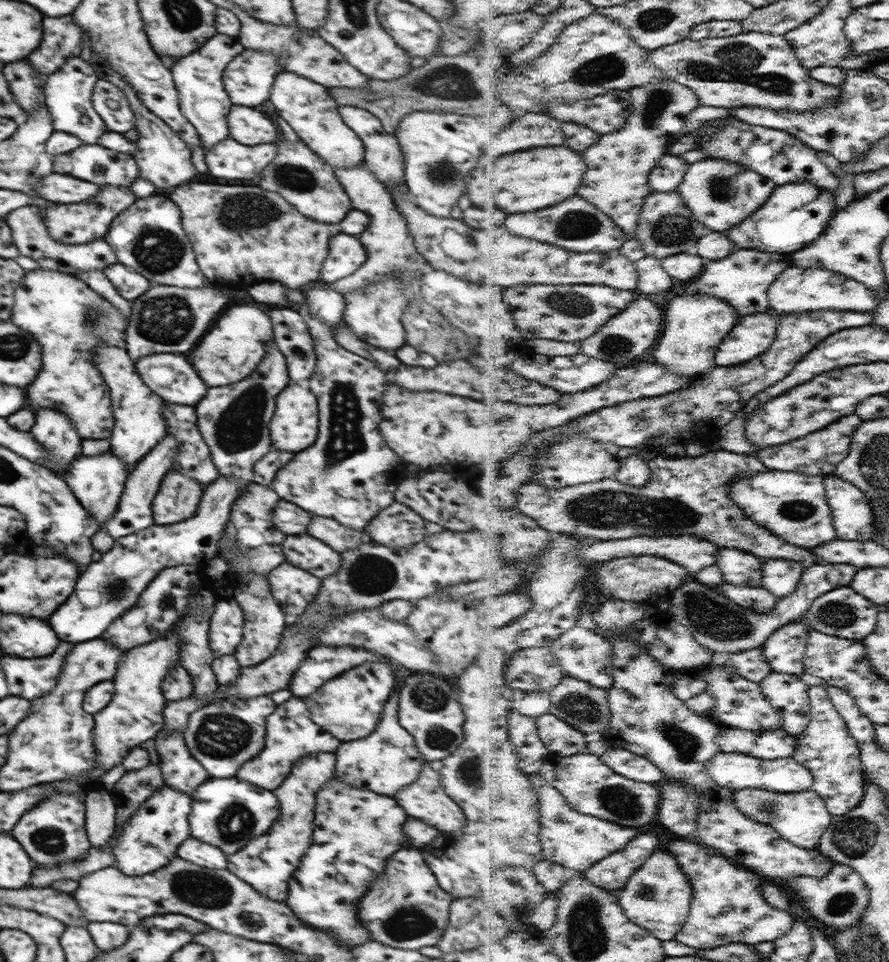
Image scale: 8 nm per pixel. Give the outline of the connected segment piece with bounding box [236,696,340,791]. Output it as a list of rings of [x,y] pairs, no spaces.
[[[293,696],[290,700],[277,705],[276,710],[267,716],[266,719],[266,748],[248,764],[239,768],[236,773],[238,780],[246,780],[250,784],[256,784],[258,787],[274,790],[282,784],[282,780],[290,774],[292,764],[304,756],[304,754],[314,754],[333,752],[338,748],[340,740],[336,740],[332,734],[324,732],[318,724],[310,720],[310,712],[306,704],[300,700],[300,697]]]

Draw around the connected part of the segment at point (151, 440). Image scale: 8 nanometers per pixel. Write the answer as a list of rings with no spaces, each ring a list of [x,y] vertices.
[[[99,344],[93,354],[94,364],[110,388],[112,406],[116,408],[116,412],[114,412],[116,426],[108,439],[108,443],[111,452],[119,456],[130,471],[168,435],[168,425],[163,419],[163,408],[167,406],[167,403],[164,402],[163,398],[152,393],[147,385],[144,385],[125,348]]]

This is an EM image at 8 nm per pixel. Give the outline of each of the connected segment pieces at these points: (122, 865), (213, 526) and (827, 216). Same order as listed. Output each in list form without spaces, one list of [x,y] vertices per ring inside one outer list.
[[[164,785],[140,804],[128,820],[118,820],[123,829],[114,848],[115,868],[120,868],[120,872],[128,877],[142,877],[175,860],[180,844],[191,837],[188,819],[192,812],[192,801],[190,795]]]
[[[219,475],[213,483],[204,488],[204,494],[202,494],[196,514],[192,518],[176,524],[169,524],[168,528],[154,524],[144,528],[143,531],[133,532],[131,535],[116,539],[112,550],[107,550],[99,561],[92,561],[84,568],[72,596],[50,616],[48,622],[52,624],[52,630],[58,634],[58,638],[62,638],[66,642],[76,642],[76,640],[86,642],[86,640],[98,638],[104,630],[107,630],[113,620],[117,620],[123,612],[135,606],[140,593],[152,582],[153,578],[156,578],[160,571],[181,564],[197,566],[219,555],[218,544],[223,536],[225,524],[229,521],[231,506],[240,495],[240,489],[241,482],[238,479],[229,479],[227,476]]]
[[[792,182],[780,186],[771,199],[742,224],[731,228],[727,234],[744,249],[762,249],[767,253],[790,252],[810,246],[831,226],[836,215],[836,194],[820,188],[813,182]]]

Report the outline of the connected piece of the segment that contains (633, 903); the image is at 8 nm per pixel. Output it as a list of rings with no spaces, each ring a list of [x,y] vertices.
[[[661,849],[632,876],[628,887],[620,892],[620,900],[632,921],[651,930],[663,941],[671,941],[677,939],[690,919],[695,888],[678,858]]]

